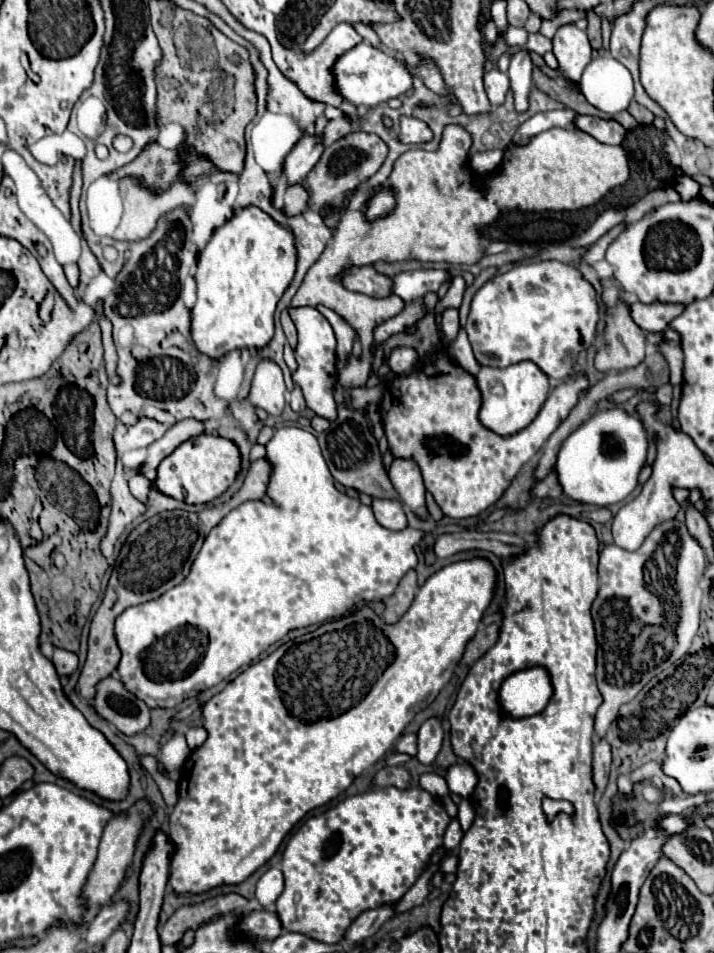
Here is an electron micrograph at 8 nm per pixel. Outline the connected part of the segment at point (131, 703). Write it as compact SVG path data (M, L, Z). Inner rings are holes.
M107 676L95 686L93 706L101 718L127 736L139 734L149 726L147 704L127 692L123 682L115 676Z

